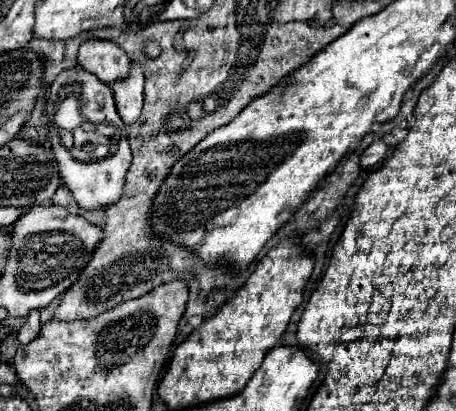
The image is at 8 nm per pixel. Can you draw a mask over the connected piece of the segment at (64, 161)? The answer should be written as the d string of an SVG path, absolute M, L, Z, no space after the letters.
M57 136L51 138L51 148L53 148L53 154L59 164L61 180L71 190L71 194L79 206L83 206L87 210L101 210L101 208L117 202L117 196L121 196L121 188L125 182L125 172L131 164L129 148L119 148L119 150L115 150L115 154L111 154L103 160L93 160L93 162L81 162L81 160L71 158L69 154L65 154L65 148L63 148L61 140L57 140Z

